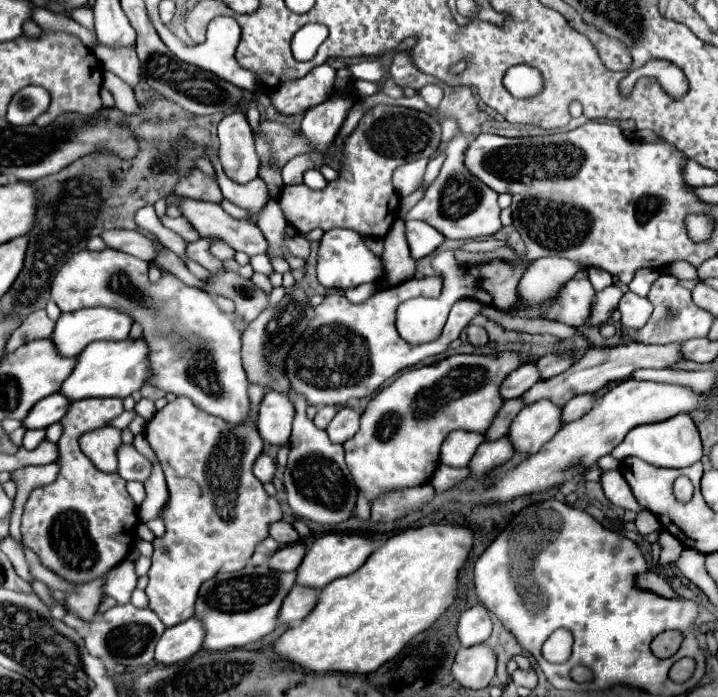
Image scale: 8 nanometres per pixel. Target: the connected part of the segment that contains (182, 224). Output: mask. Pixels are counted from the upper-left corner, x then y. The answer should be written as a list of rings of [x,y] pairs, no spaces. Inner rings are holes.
[[[164,217],[162,219],[162,225],[164,227],[168,227],[168,229],[172,229],[174,233],[178,233],[184,241],[198,241],[200,239],[200,235],[194,231],[194,227],[184,219],[184,217],[176,217],[176,219],[172,219],[172,217]]]

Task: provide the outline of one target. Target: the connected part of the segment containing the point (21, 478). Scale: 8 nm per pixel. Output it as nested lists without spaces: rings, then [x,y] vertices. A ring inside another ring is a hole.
[[[56,463],[38,465],[38,467],[20,467],[20,469],[14,469],[10,473],[12,481],[16,483],[16,489],[18,489],[16,497],[14,497],[14,511],[12,511],[12,517],[10,517],[10,535],[16,539],[16,543],[20,543],[20,547],[24,547],[22,539],[20,539],[22,507],[24,507],[28,495],[32,493],[32,489],[52,483],[56,479],[56,473],[58,473]]]

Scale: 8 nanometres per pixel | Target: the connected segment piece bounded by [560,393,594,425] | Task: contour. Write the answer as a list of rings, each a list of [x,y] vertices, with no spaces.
[[[588,393],[588,395],[578,395],[574,399],[570,399],[570,403],[562,409],[562,425],[566,423],[572,423],[580,417],[584,417],[590,409],[592,409],[592,403],[594,403],[594,397]]]

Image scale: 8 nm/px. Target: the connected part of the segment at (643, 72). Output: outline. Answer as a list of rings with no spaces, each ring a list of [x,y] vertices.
[[[648,61],[636,69],[638,77],[650,77],[662,85],[672,99],[682,99],[688,93],[688,79],[680,67],[668,61]]]

